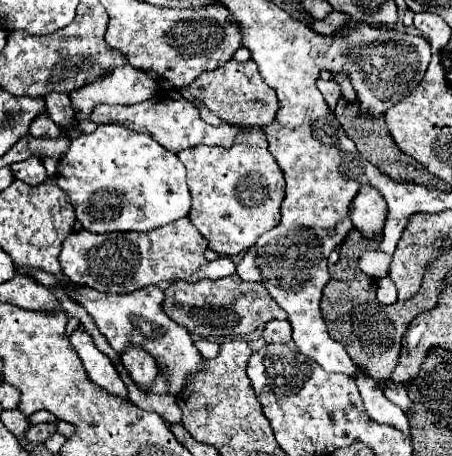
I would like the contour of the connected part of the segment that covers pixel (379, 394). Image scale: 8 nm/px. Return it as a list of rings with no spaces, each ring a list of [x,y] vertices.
[[[359,374],[357,386],[359,386],[361,398],[365,402],[365,408],[375,422],[399,428],[399,430],[403,430],[405,436],[411,436],[411,426],[409,426],[405,412],[385,398],[385,394],[379,388],[379,382],[375,378],[369,378],[367,374]]]

